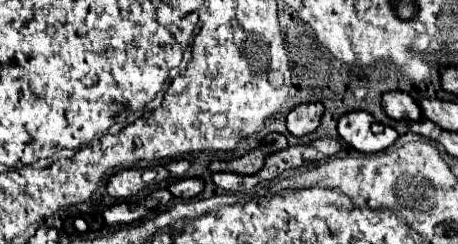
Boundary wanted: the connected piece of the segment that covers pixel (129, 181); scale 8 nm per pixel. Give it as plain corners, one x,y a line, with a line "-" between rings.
125,169
109,179
107,193
117,199
127,199
127,197
133,197
135,193
139,193
143,187
145,187
145,183
141,181
139,169

